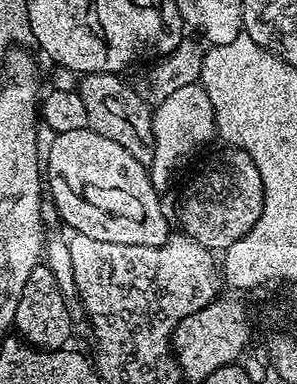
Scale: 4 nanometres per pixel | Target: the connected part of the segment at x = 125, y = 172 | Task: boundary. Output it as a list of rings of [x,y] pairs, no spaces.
[[[91,128],[58,134],[44,159],[43,174],[57,218],[65,221],[70,231],[91,236],[91,240],[107,240],[107,244],[162,246],[169,241],[169,218],[161,207],[162,195],[151,184],[146,163],[135,160],[115,140],[99,136]]]

